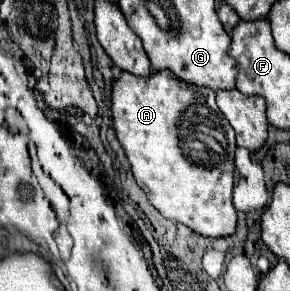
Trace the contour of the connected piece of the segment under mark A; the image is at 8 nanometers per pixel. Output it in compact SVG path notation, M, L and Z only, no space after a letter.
M170 70L152 72L146 78L122 72L120 78L114 80L112 88L112 122L138 186L146 192L150 204L164 218L180 222L190 230L210 238L234 234L236 210L232 206L232 188L236 136L228 120L222 116L216 96L210 88L186 84Z

